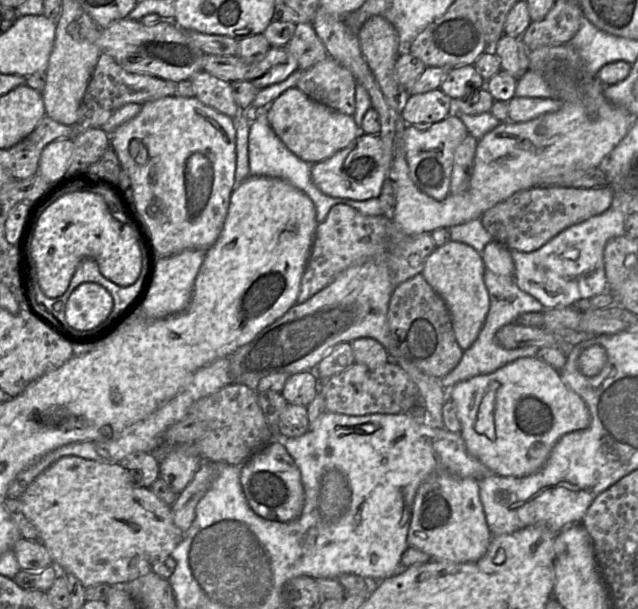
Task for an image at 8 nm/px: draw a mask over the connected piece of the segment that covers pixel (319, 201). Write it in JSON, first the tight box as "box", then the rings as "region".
{"box":[248,106,385,224],"region":[[[268,106],[257,108],[256,117],[250,125],[248,135],[248,161],[250,175],[280,178],[306,193],[314,203],[316,221],[318,224],[325,220],[330,209],[337,204],[349,205],[364,215],[375,216],[385,214],[385,209],[382,208],[382,203],[378,197],[357,201],[340,197],[331,197],[323,194],[314,185],[311,179],[311,169],[315,163],[303,161],[285,146],[268,122],[267,108]]]}

